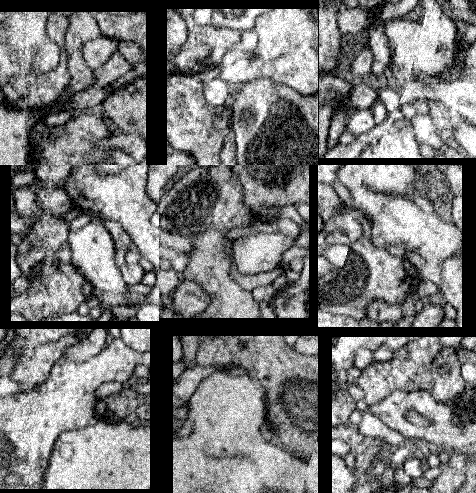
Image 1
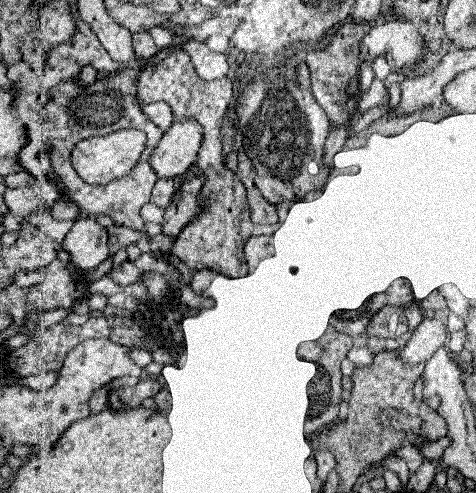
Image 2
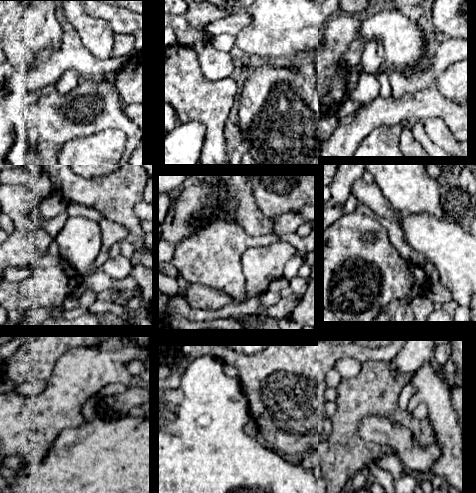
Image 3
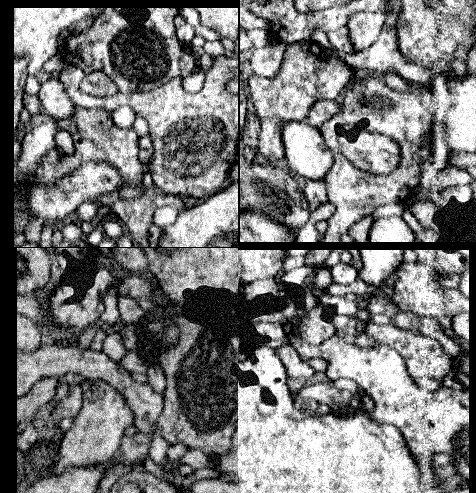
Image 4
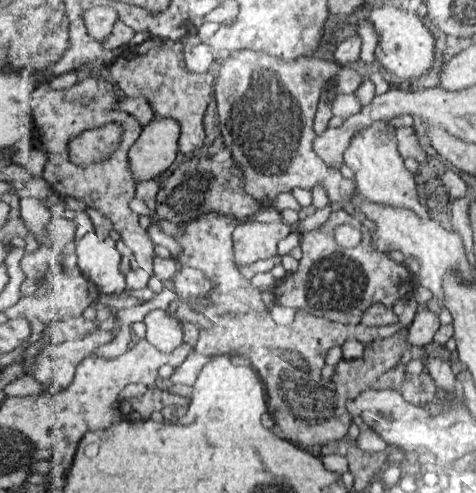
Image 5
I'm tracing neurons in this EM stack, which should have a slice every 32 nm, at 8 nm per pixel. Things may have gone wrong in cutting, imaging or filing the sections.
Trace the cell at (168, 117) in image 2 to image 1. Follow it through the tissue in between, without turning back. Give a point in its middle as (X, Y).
(130, 143)

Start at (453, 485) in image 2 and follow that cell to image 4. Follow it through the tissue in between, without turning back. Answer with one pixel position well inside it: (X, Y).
(90, 180)

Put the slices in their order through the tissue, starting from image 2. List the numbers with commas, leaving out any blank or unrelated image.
2, 3, 4, 5, 1

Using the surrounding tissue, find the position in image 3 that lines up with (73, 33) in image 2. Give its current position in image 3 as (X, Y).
(56, 33)

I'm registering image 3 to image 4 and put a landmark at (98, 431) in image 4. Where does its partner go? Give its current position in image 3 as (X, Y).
(399, 175)

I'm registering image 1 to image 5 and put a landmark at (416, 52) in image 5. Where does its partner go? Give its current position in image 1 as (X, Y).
(433, 41)

